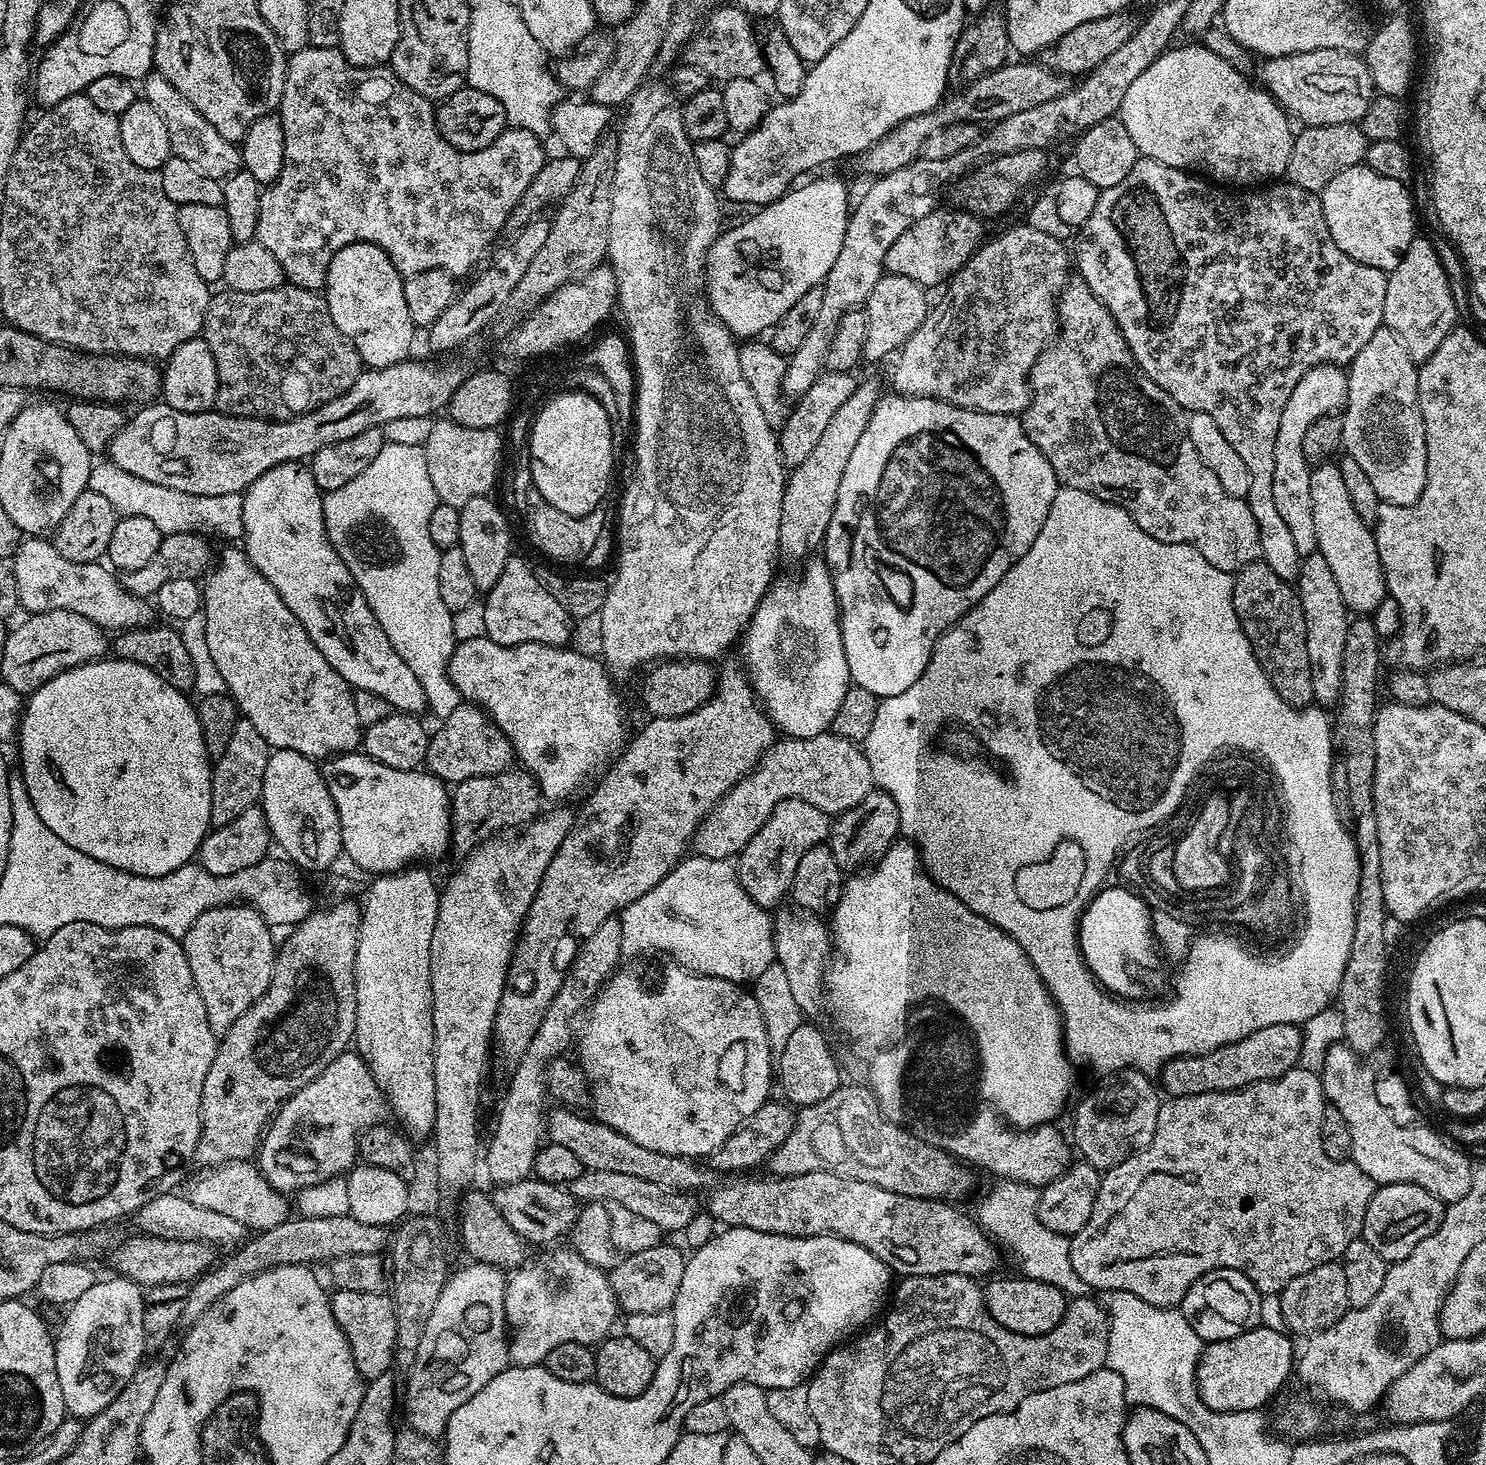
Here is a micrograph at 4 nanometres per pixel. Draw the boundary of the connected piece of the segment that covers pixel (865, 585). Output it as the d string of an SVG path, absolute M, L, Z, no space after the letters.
M891 395L880 399L870 418L870 424L866 426L866 430L862 430L862 438L858 438L858 446L854 446L854 451L846 462L842 486L838 486L838 498L822 545L822 556L832 574L836 601L840 603L842 646L846 650L852 684L857 688L870 690L870 694L878 698L902 694L902 690L914 686L914 682L922 678L922 670L926 670L940 635L957 624L982 598L986 598L986 594L990 594L990 590L994 590L994 586L1002 582L1006 570L1010 570L1010 566L1018 562L1018 558L1022 558L1022 554L1026 554L1030 546L1034 546L1034 538L1038 538L1038 530L1042 530L1046 514L1050 514L1050 502L1054 502L1058 487L1050 462L1042 454L1042 450L1038 450L1038 446L1030 442L1023 423L1016 416L975 412L934 398Z

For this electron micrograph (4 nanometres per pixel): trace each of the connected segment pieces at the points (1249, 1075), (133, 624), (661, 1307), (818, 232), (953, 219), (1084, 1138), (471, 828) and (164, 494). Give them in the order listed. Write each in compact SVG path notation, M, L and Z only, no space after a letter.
M1275 1024L1262 1026L1262 1030L1254 1030L1254 1034L1246 1034L1238 1042L1230 1042L1226 1046L1218 1046L1218 1050L1210 1050L1206 1054L1197 1056L1179 1056L1165 1064L1158 1076L1163 1091L1169 1097L1184 1097L1190 1094L1212 1092L1238 1092L1241 1088L1257 1084L1260 1080L1277 1080L1282 1074L1297 1067L1300 1063L1300 1051L1303 1044L1303 1031L1295 1024Z
M25 539L16 549L10 567L20 599L19 607L25 608L25 613L70 610L74 614L90 618L105 630L147 628L153 623L153 605L145 597L130 594L130 590L124 588L121 577L111 567L100 562L70 562L70 558L60 556L60 551L51 539Z
M661 1242L655 1244L650 1250L638 1250L638 1254L630 1254L630 1258L618 1262L618 1266L614 1266L608 1272L608 1281L614 1290L614 1298L619 1311L624 1314L654 1314L669 1311L678 1294L678 1285L682 1283L685 1259L685 1253L680 1253L674 1245Z
M817 175L815 178L817 180L812 180L809 184L801 183L799 186L793 187L791 190L784 193L784 197L781 200L775 200L772 204L765 204L759 210L753 211L756 212L753 214L749 220L744 220L741 224L736 224L733 226L732 229L721 231L720 235L717 236L716 241L712 243L710 246L710 250L708 251L708 258L704 261L704 291L706 293L706 303L709 309L716 315L717 318L727 326L729 332L732 333L733 337L736 338L756 338L759 337L761 334L767 333L769 330L775 326L776 323L782 318L782 314L786 314L786 310L790 310L790 306L794 306L794 302L798 302L798 298L802 298L802 294L806 294L806 290L810 290L811 288L818 288L821 287L824 283L824 279L826 278L826 274L830 274L830 266L834 266L834 258L838 258L838 250L842 248L842 238L846 234L846 226L848 225L848 213L850 211L850 205L848 203L848 186L847 183L842 179L839 180L836 176L820 176Z
M937 207L936 211L926 214L926 218L918 218L906 234L890 246L884 262L885 273L894 276L905 276L914 282L923 284L925 289L932 290L935 284L943 285L955 276L956 271L970 259L981 244L985 243L985 221L973 214L965 212L963 207Z
M1125 1068L1105 1080L1108 1081L1098 1085L1077 1106L1070 1131L1075 1151L1084 1155L1081 1156L1083 1163L1101 1170L1118 1166L1126 1162L1126 1158L1150 1146L1150 1138L1154 1138L1154 1130L1158 1126L1158 1110L1162 1103L1161 1093L1156 1084L1152 1085L1151 1075Z
M520 766L509 767L508 771L500 772L497 776L464 780L451 789L450 795L451 847L457 848L460 854L471 852L476 845L505 830L516 830L531 824L542 812L542 807L540 808L542 797L538 782L532 777L531 772Z
M111 462L93 463L88 475L87 491L102 494L110 506L120 516L141 516L150 518L154 526L158 526L161 537L179 532L194 532L225 536L228 542L236 542L243 537L243 506L244 497L241 493L218 494L217 496L203 496L190 494L182 490L174 490L170 486L158 486L154 482L146 482L146 478L136 478L122 470L122 466Z

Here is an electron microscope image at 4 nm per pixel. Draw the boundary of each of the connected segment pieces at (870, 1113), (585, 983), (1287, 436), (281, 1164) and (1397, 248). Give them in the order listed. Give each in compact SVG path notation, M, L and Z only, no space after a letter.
M841 1083L830 1098L822 1098L822 1102L803 1105L796 1112L796 1121L786 1134L786 1142L774 1150L774 1154L766 1161L766 1168L772 1176L797 1176L811 1172L829 1172L842 1178L854 1178L858 1182L870 1182L874 1186L882 1186L882 1190L890 1190L894 1194L906 1194L910 1198L923 1200L943 1200L956 1202L972 1188L971 1167L965 1166L949 1152L943 1152L938 1146L931 1144L923 1135L915 1136L907 1132L897 1121L887 1119L881 1105L877 1104L871 1087L860 1084Z
M616 918L602 922L597 932L584 938L575 949L567 976L552 997L530 1046L526 1047L525 1053L515 1061L516 1073L508 1080L508 1089L504 1092L504 1105L496 1116L496 1133L493 1134L492 1141L489 1144L487 1141L486 1144L488 1176L493 1180L493 1185L513 1184L519 1180L527 1180L533 1175L532 1167L546 1132L544 1073L548 1071L553 1060L563 1057L563 1052L571 1044L573 1047L572 1019L580 1011L581 1015L599 995L600 989L613 979L612 971L619 966L623 952L622 930L620 921Z
M1319 364L1311 368L1294 386L1294 394L1286 398L1286 410L1282 410L1282 419L1278 421L1278 438L1274 438L1274 503L1278 514L1286 522L1300 557L1306 557L1317 551L1314 538L1314 502L1310 498L1310 474L1312 468L1306 462L1306 454L1302 452L1302 438L1306 430L1318 422L1318 418L1339 413L1348 402L1348 374L1339 364Z
M345 1050L318 1078L306 1082L289 1100L280 1105L264 1129L258 1149L258 1167L273 1186L285 1194L299 1193L332 1177L343 1177L357 1163L358 1138L368 1128L383 1125L390 1107L380 1087L374 1082L366 1062L355 1050Z
M1363 162L1342 170L1342 174L1334 174L1324 191L1319 193L1319 198L1326 226L1330 230L1330 238L1338 242L1338 250L1342 250L1342 254L1350 254L1354 262L1362 262L1377 273L1392 272L1394 266L1398 266L1406 246L1410 246L1410 242L1418 234L1416 212L1412 209L1412 196L1408 193L1408 187L1405 181L1374 174L1374 170L1370 170Z

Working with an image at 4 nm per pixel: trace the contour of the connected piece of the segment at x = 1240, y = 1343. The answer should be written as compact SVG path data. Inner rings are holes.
M1267 1326L1251 1328L1229 1340L1211 1341L1201 1351L1196 1367L1200 1400L1215 1412L1230 1412L1234 1406L1248 1406L1251 1400L1264 1396L1264 1384L1284 1384L1294 1372L1293 1337L1287 1331L1270 1330Z

